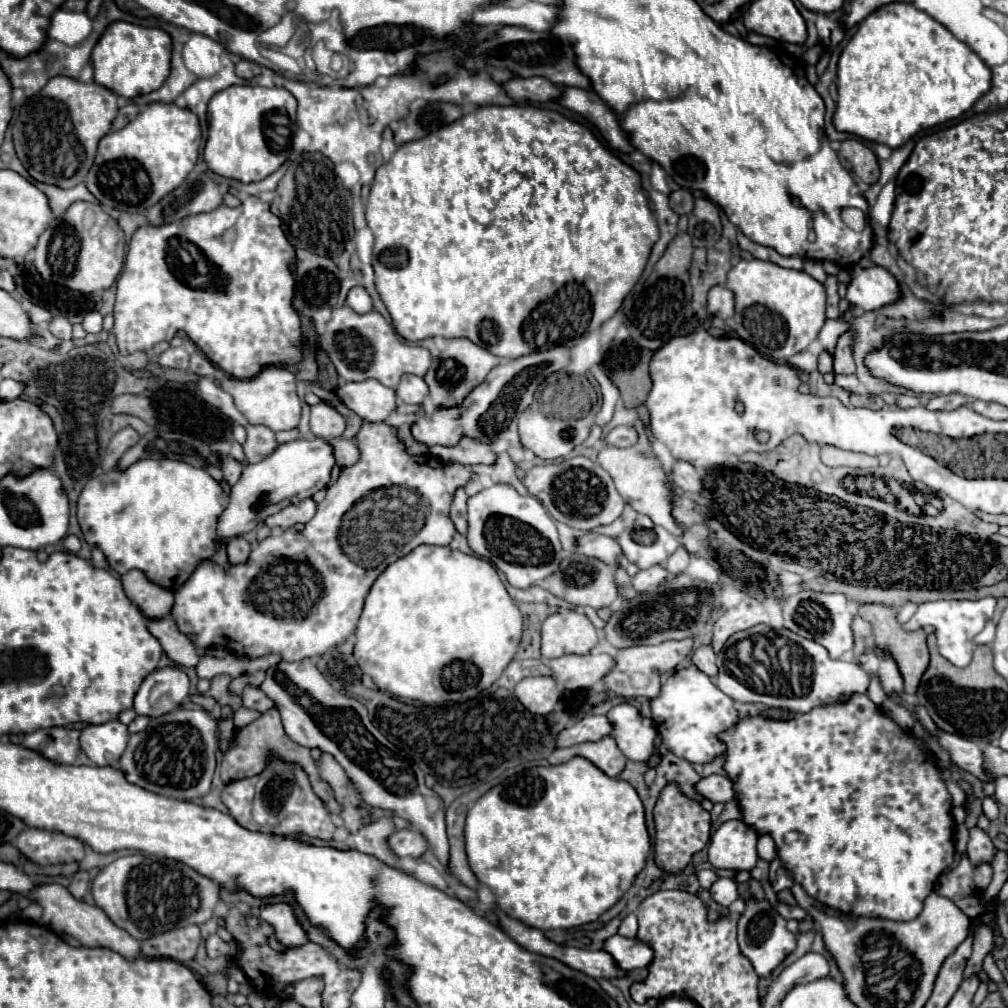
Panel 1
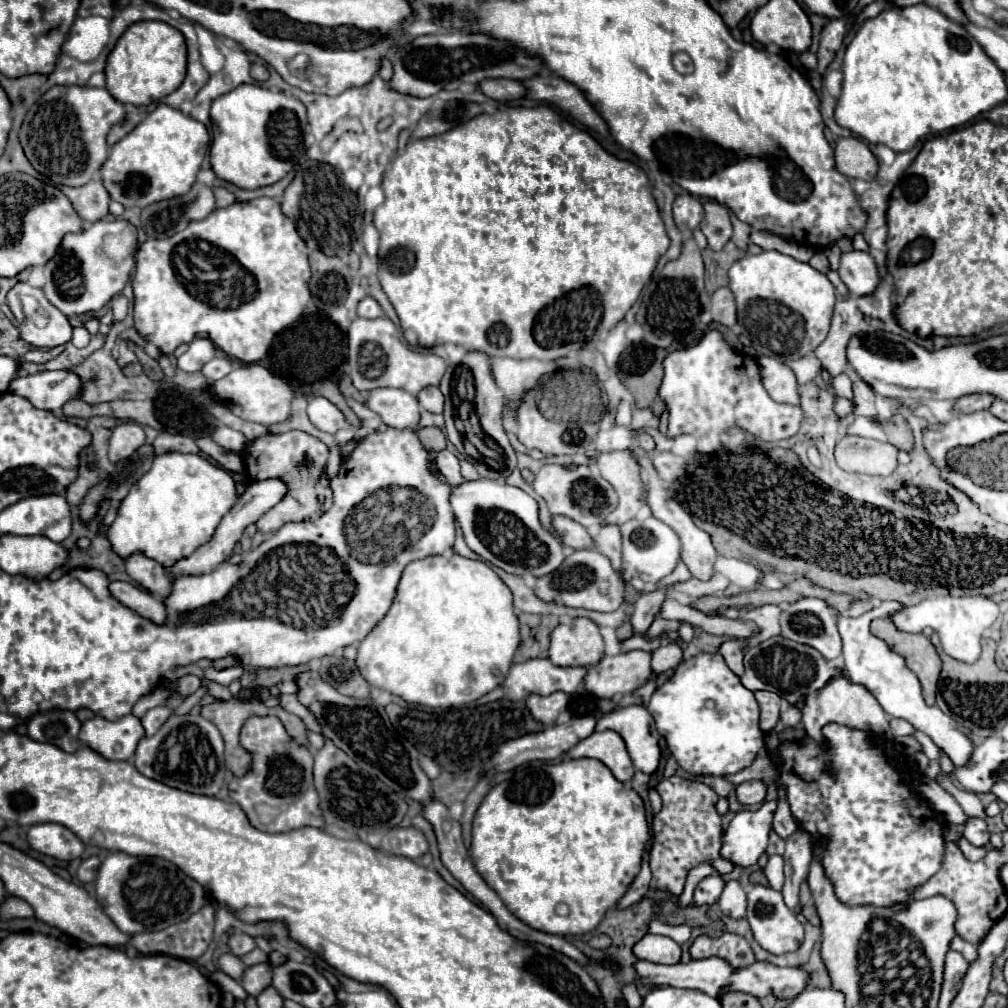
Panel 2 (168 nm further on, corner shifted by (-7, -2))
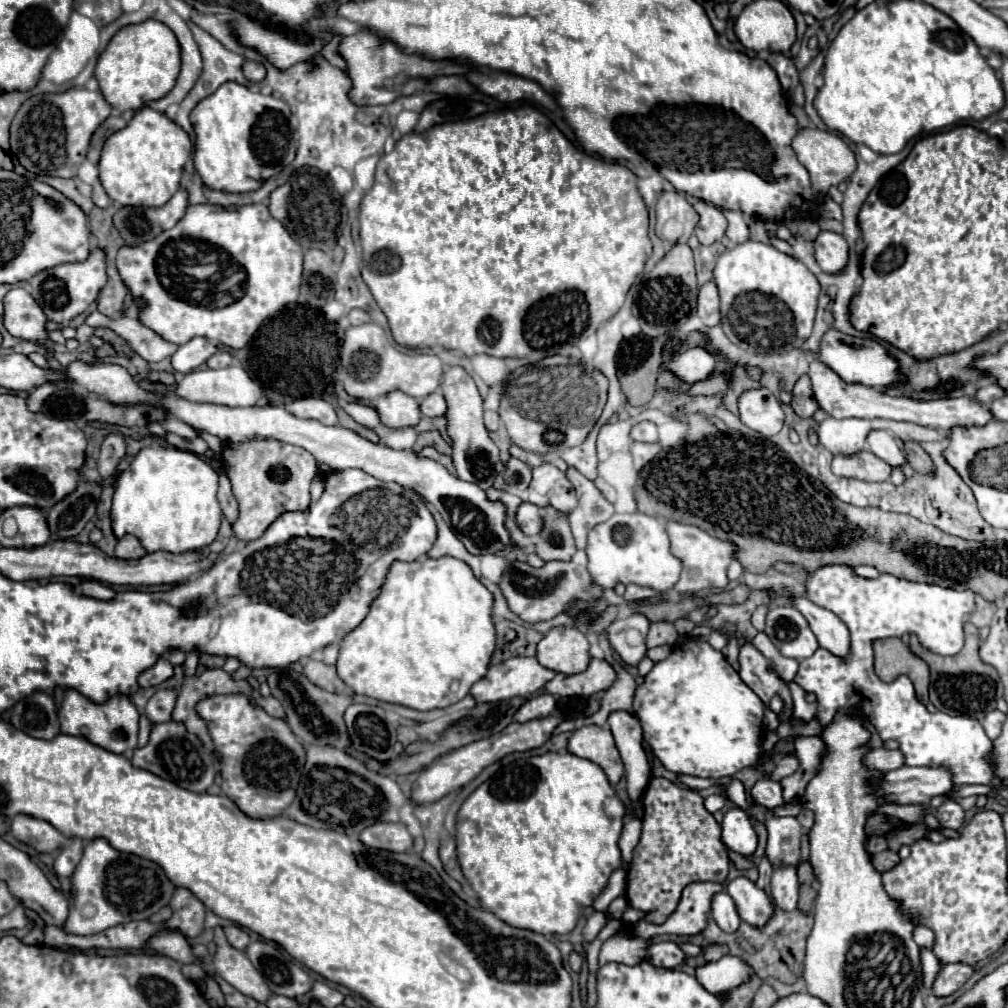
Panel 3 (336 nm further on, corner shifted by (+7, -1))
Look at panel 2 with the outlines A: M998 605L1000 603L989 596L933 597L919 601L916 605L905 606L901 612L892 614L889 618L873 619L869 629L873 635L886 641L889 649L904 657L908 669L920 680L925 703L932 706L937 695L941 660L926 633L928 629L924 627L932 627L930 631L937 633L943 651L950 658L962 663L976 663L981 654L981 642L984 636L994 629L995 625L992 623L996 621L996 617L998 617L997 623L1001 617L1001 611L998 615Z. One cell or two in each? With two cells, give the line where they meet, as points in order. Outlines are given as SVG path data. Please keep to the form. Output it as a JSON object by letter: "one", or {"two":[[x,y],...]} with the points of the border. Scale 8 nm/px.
{"A":{"two":[[888,619],[901,631],[912,633],[925,632]]}}

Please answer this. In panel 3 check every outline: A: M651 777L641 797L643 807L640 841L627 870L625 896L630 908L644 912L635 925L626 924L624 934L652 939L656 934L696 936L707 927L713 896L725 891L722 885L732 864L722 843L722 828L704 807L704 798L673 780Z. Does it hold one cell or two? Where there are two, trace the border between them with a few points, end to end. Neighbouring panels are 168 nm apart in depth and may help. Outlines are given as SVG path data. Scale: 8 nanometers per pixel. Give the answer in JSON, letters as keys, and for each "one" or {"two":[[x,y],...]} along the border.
{"A":{"two":[[721,884],[709,880],[694,881],[681,892],[677,906],[662,923],[640,920]]}}

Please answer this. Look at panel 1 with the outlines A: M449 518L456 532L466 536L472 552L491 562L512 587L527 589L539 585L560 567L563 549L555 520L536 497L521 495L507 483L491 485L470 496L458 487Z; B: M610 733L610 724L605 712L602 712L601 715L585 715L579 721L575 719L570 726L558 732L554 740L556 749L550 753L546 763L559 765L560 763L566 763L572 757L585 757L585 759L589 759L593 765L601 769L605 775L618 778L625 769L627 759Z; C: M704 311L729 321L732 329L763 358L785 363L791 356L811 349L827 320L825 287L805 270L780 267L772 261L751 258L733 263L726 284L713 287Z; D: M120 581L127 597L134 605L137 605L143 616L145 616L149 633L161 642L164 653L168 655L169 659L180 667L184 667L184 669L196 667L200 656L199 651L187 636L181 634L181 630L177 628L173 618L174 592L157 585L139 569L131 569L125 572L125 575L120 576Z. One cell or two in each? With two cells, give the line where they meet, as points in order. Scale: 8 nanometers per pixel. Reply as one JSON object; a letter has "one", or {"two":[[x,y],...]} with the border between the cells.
{"A":{"two":[[468,496],[465,499],[466,535]]},"B":{"two":[[610,734],[596,740],[587,740],[571,746],[556,748]]},"C":{"two":[[723,286],[726,286],[733,296],[733,313],[729,320]]},"D":{"two":[[172,616],[163,615],[160,618],[146,618]]}}

